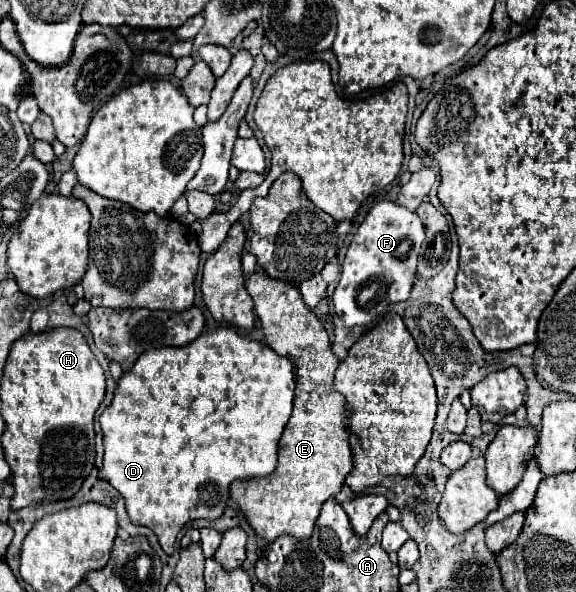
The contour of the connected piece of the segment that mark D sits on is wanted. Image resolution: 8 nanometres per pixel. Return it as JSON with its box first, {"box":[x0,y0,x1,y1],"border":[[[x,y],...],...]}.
{"box":[98,328,294,554],"border":[[[216,328],[216,330],[200,334],[200,338],[196,338],[196,342],[182,346],[182,348],[148,350],[148,354],[142,354],[136,360],[132,370],[124,372],[124,376],[120,378],[120,382],[116,386],[112,404],[100,416],[100,426],[102,426],[102,434],[104,434],[104,466],[100,468],[98,476],[102,480],[110,482],[122,494],[122,498],[126,502],[126,510],[134,524],[148,526],[150,530],[154,530],[154,534],[158,536],[158,542],[166,554],[172,554],[172,546],[176,542],[178,530],[182,530],[182,526],[186,526],[190,520],[198,520],[198,518],[216,520],[224,514],[226,502],[230,498],[230,490],[228,490],[230,482],[234,482],[238,478],[242,478],[242,480],[264,478],[274,472],[276,462],[278,462],[278,442],[280,442],[284,426],[292,414],[292,398],[294,398],[294,372],[292,370],[294,370],[292,362],[286,356],[272,352],[268,346],[264,346],[256,340],[250,340],[248,336],[244,336],[232,328]]]}

